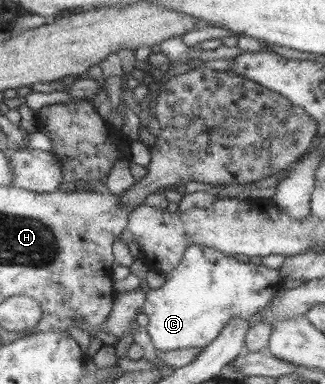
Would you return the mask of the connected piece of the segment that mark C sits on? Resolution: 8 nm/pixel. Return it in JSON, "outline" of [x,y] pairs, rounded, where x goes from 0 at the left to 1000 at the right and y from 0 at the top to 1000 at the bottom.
{"outline":[[[575,638],[554,685],[505,711],[505,740],[446,760],[437,792],[455,841],[440,854],[483,917],[575,904],[622,909],[711,831],[754,831],[800,815],[846,758],[868,750],[846,701],[809,690],[742,685],[655,646]]]}

